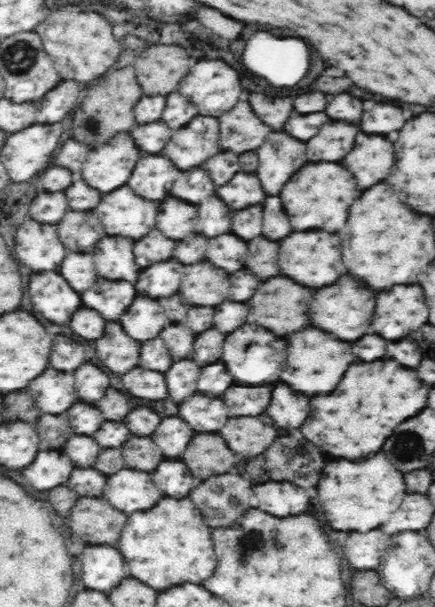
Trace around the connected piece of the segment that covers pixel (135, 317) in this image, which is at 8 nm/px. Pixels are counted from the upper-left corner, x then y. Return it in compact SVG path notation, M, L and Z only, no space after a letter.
M135 298L135 302L129 306L125 314L121 314L119 324L123 326L125 334L129 334L135 340L151 340L157 338L159 332L169 326L169 320L163 314L163 308L159 302L149 298Z

